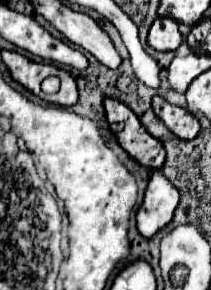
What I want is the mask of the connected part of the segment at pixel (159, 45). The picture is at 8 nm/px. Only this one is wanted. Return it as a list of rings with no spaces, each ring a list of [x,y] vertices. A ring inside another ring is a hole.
[[[157,17],[149,29],[147,43],[157,51],[175,51],[181,45],[181,33],[177,29],[177,21],[169,17]]]

